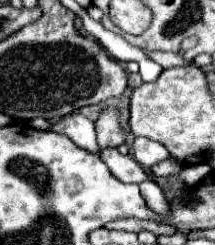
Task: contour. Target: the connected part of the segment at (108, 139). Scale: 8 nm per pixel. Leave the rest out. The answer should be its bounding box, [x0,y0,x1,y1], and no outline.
[95,112,125,148]

